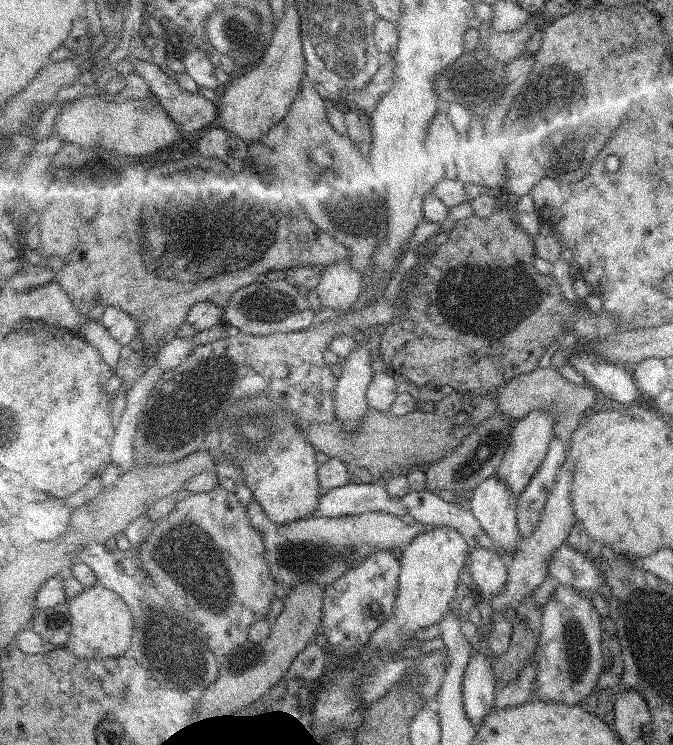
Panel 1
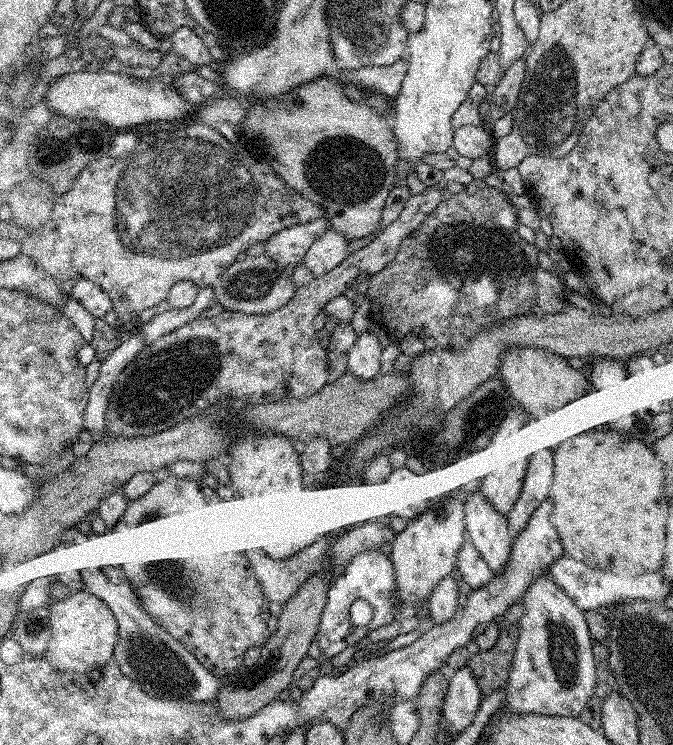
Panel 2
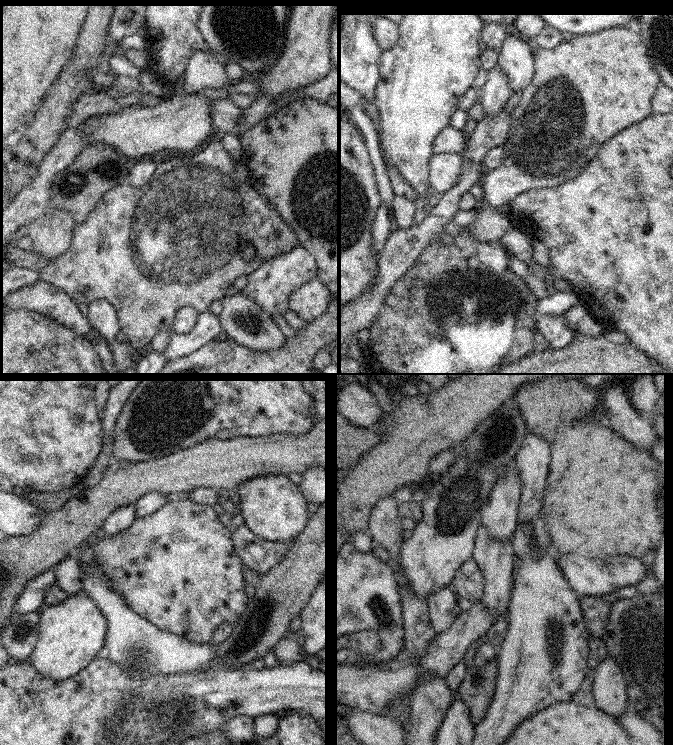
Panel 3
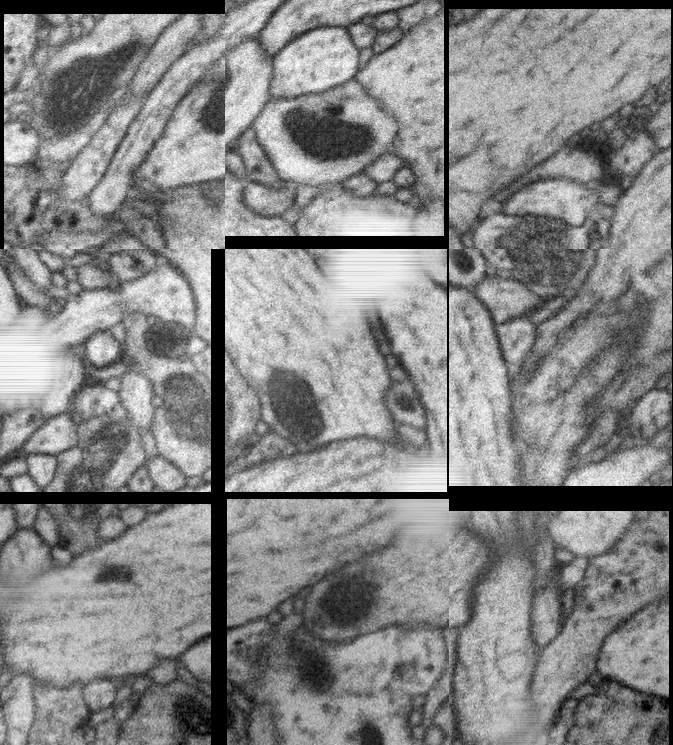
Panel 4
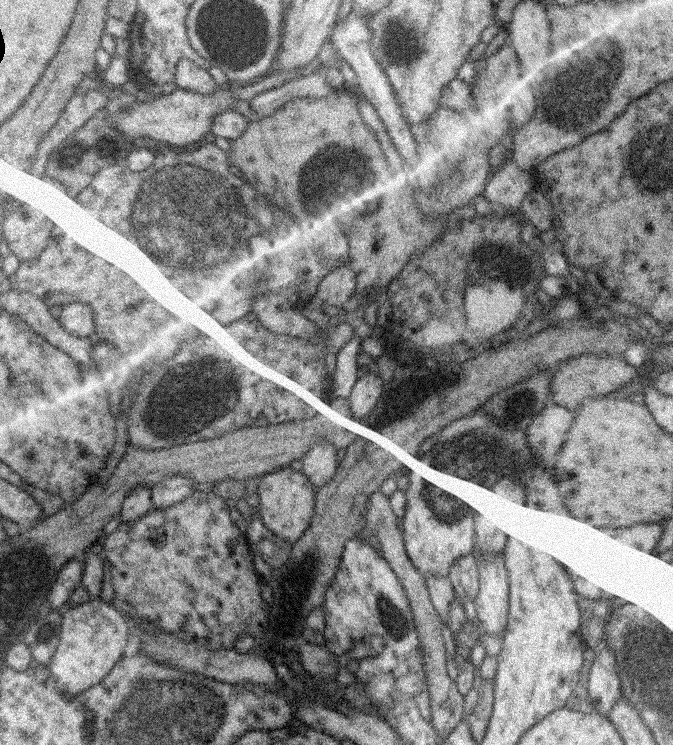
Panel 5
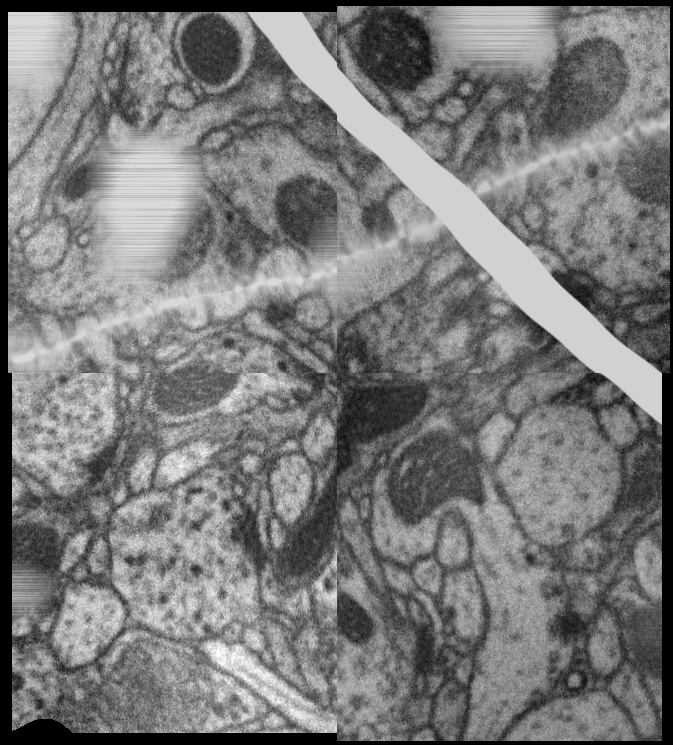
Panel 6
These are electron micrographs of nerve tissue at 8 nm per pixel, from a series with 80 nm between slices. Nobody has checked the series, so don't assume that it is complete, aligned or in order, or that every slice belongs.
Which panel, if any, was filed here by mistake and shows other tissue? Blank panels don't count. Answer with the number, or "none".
4

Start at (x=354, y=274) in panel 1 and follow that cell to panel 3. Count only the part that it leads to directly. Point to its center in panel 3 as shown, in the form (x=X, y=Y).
(x=311, y=301)

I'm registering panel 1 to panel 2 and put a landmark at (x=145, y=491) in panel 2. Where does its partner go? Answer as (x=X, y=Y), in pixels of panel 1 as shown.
(x=173, y=508)

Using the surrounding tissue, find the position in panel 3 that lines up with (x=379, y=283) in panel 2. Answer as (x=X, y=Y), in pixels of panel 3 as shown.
(x=379, y=343)

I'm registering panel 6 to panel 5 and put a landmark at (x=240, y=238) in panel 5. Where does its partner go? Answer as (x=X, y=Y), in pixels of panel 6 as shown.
(x=222, y=247)

